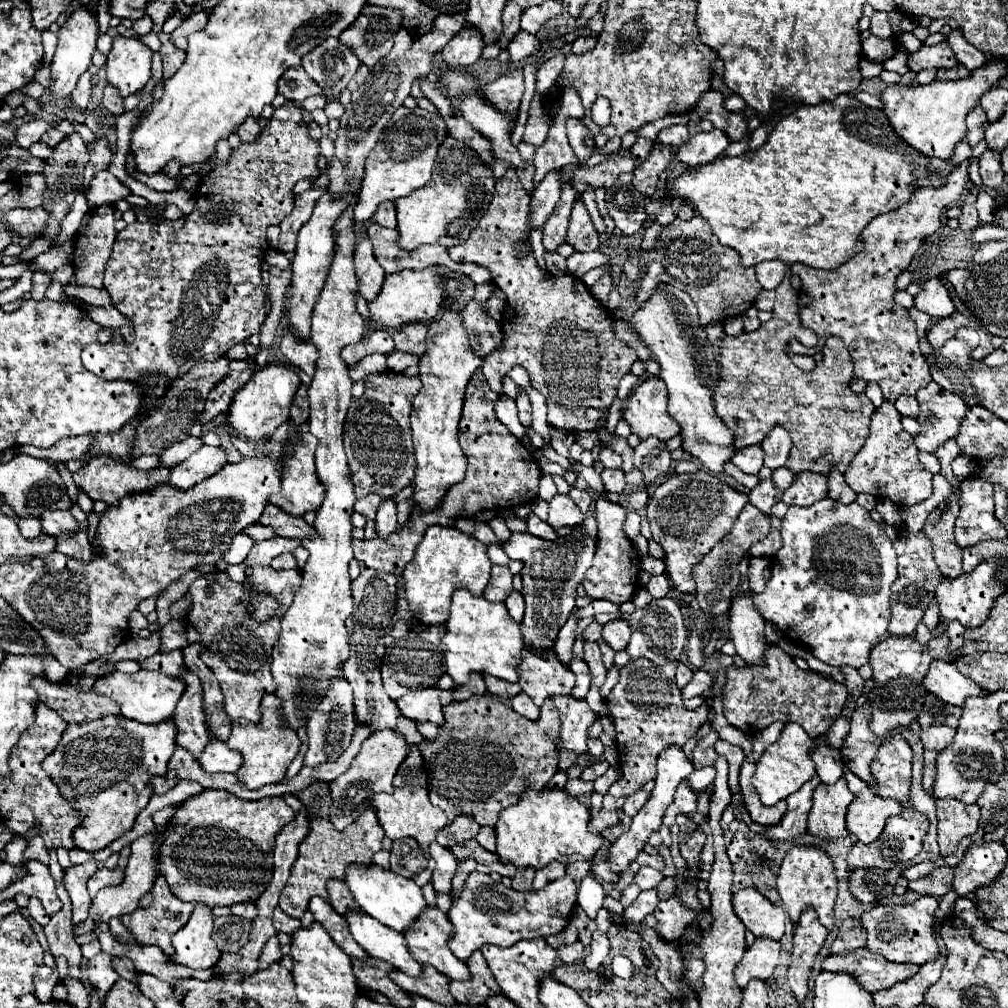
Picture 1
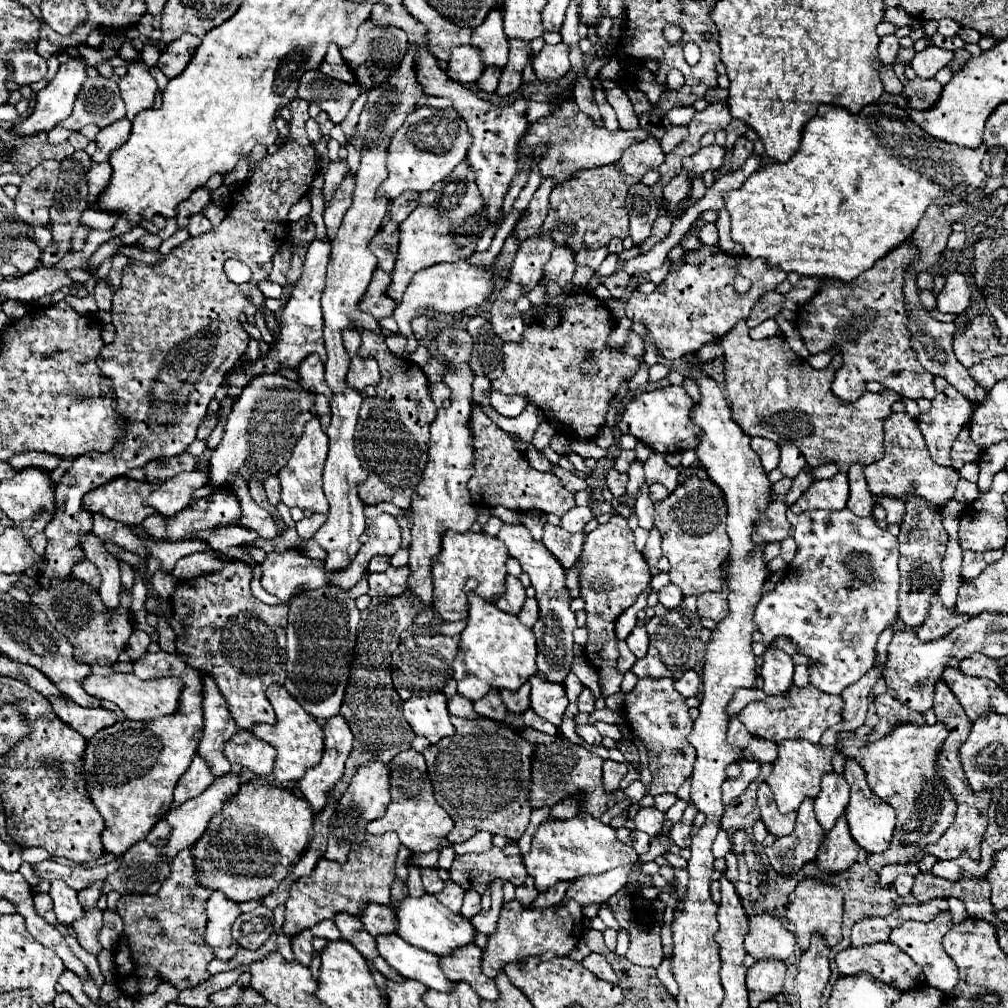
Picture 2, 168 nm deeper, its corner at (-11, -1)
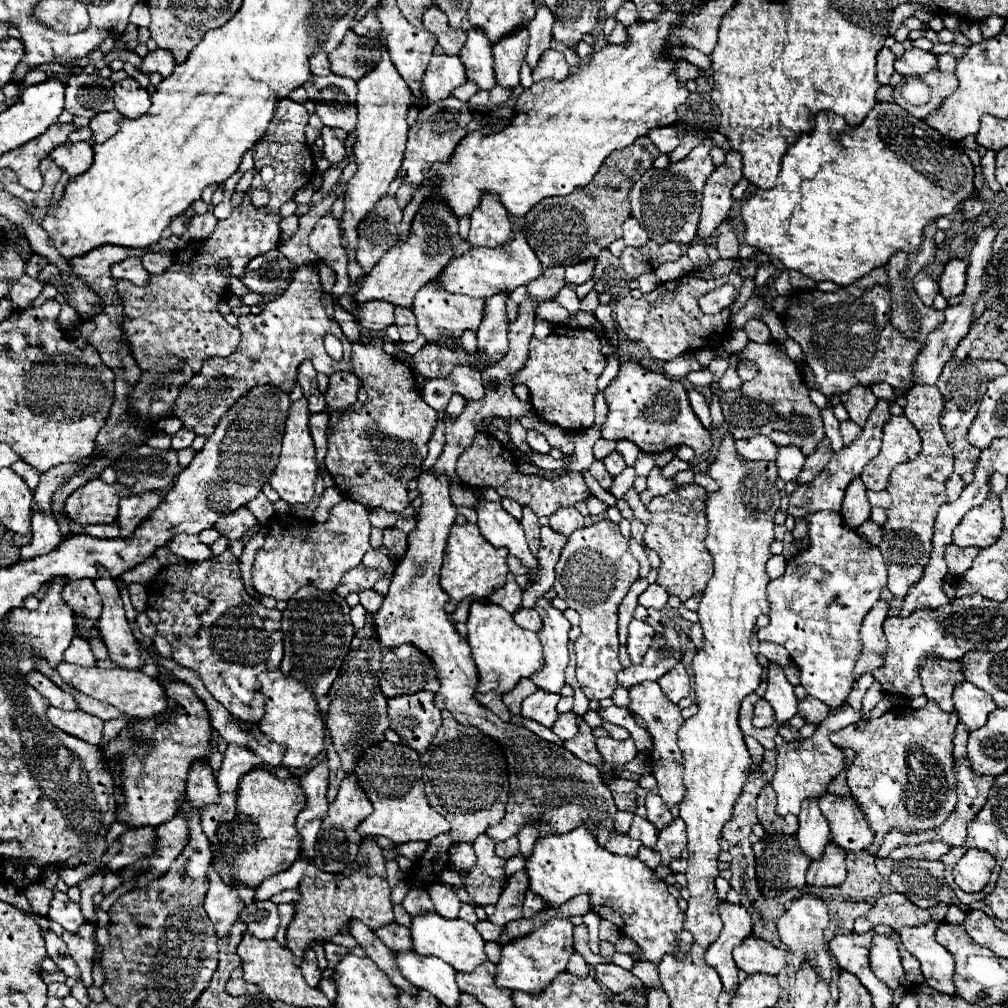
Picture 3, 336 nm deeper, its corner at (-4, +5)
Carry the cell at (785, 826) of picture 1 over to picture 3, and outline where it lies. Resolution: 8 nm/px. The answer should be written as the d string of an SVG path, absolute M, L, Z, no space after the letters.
M774 834L752 844L752 850L756 856L756 880L764 898L774 898L770 894L792 890L792 888L802 888L806 884L804 878L806 878L810 858L798 848L798 842L794 840L794 836Z

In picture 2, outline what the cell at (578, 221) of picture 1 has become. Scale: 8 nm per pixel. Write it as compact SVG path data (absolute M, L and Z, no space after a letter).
M605 246L603 248L595 248L595 250L593 248L581 248L575 254L575 262L577 264L587 264L593 270L597 270L601 266L601 262L607 258L607 254L609 254L609 250Z

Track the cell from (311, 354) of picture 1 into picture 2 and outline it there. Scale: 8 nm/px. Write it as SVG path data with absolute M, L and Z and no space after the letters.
M309 354L301 364L299 364L299 374L303 378L303 388L313 392L313 394L325 394L329 398L331 390L325 382L325 368L323 362L317 354Z

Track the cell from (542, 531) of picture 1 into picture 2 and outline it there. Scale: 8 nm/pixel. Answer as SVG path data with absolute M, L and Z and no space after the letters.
M545 524L543 528L543 544L549 548L549 552L557 556L557 560L565 566L565 570L569 570L577 562L581 554L583 538L585 538L583 532L569 534L561 526Z

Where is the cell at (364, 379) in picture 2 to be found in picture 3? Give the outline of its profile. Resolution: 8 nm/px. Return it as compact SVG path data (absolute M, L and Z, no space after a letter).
M338 372L330 376L330 386L328 392L324 394L326 400L326 410L328 412L338 412L356 402L356 394L360 388L360 380L352 372Z

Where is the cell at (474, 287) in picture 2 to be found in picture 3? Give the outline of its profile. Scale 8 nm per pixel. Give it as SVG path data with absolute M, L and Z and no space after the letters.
M516 234L514 244L512 240L498 248L472 248L460 258L452 260L438 276L438 284L442 284L452 294L466 294L472 298L490 298L494 294L506 292L510 294L518 286L528 286L544 272L540 260L536 258L534 250L526 244L524 234Z

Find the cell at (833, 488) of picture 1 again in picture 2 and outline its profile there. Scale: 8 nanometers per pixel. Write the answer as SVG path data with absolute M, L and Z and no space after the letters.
M855 464L849 470L849 502L847 508L853 510L857 516L871 516L873 510L873 494L869 494L865 476L863 476L863 466Z

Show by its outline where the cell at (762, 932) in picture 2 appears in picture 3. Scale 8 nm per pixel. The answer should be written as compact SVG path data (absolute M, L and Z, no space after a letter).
M750 936L734 950L734 962L748 976L750 974L778 976L778 972L786 966L786 950L774 948L772 944Z

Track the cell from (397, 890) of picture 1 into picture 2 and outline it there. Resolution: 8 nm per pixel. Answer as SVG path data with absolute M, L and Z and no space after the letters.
M425 892L419 898L405 896L399 902L391 902L389 908L395 914L397 934L401 938L405 938L405 942L409 942L409 944L413 944L417 948L429 950L429 952L433 952L437 956L445 956L451 950L455 950L457 946L473 942L475 928L471 926L471 922L465 920L465 918L461 918L459 914L451 912L447 906L441 906L441 902L433 894L429 894L429 892Z

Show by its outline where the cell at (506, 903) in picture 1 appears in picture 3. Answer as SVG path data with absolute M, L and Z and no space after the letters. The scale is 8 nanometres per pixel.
M562 918L550 920L546 926L534 930L530 936L518 938L502 946L502 958L496 976L496 984L508 990L522 990L528 994L540 994L558 974L566 972L568 960L574 954L572 948L572 924Z

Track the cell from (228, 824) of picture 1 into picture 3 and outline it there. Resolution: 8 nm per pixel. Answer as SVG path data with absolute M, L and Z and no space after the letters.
M254 768L246 776L242 776L240 786L238 786L238 800L236 800L236 818L228 824L220 826L220 840L222 840L222 850L214 852L214 868L222 872L224 880L234 882L234 876L244 882L246 886L256 888L262 880L268 876L274 876L278 872L284 872L292 866L292 862L300 856L300 840L298 840L298 830L294 828L296 824L296 814L306 806L306 796L298 784L296 776L290 776L286 780L278 780L270 770L266 768Z

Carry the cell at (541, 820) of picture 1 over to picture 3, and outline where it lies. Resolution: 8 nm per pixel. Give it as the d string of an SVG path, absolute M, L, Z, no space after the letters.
M580 826L562 836L552 834L542 840L536 840L530 862L526 862L526 872L530 878L530 890L534 894L542 896L546 906L550 906L550 908L562 906L572 896L590 894L590 912L598 914L600 918L610 920L614 926L620 928L620 932L624 936L628 936L640 948L640 952L630 954L638 962L652 962L658 966L666 954L682 960L682 956L686 956L686 952L690 952L692 934L686 932L682 926L684 912L678 908L674 896L670 896L668 884L658 880L656 874L650 868L646 868L638 858L614 856L612 852L606 852L604 848L600 848L596 842L596 836L586 826Z

